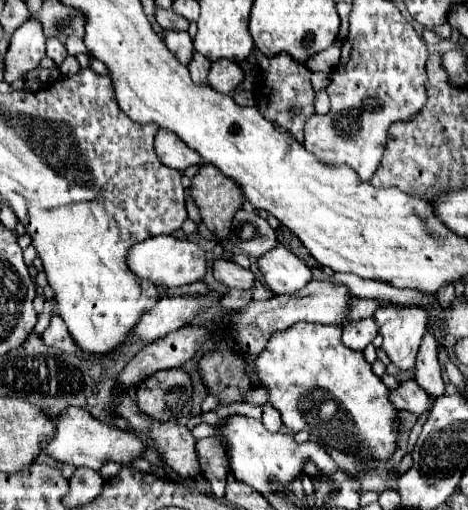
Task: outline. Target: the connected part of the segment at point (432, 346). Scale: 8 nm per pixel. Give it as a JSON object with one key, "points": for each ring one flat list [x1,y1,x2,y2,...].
{"points":[[425,335,421,343,421,351,417,355,415,381,433,397,445,393,445,379,441,373,441,365,437,361,437,343,433,335]]}

